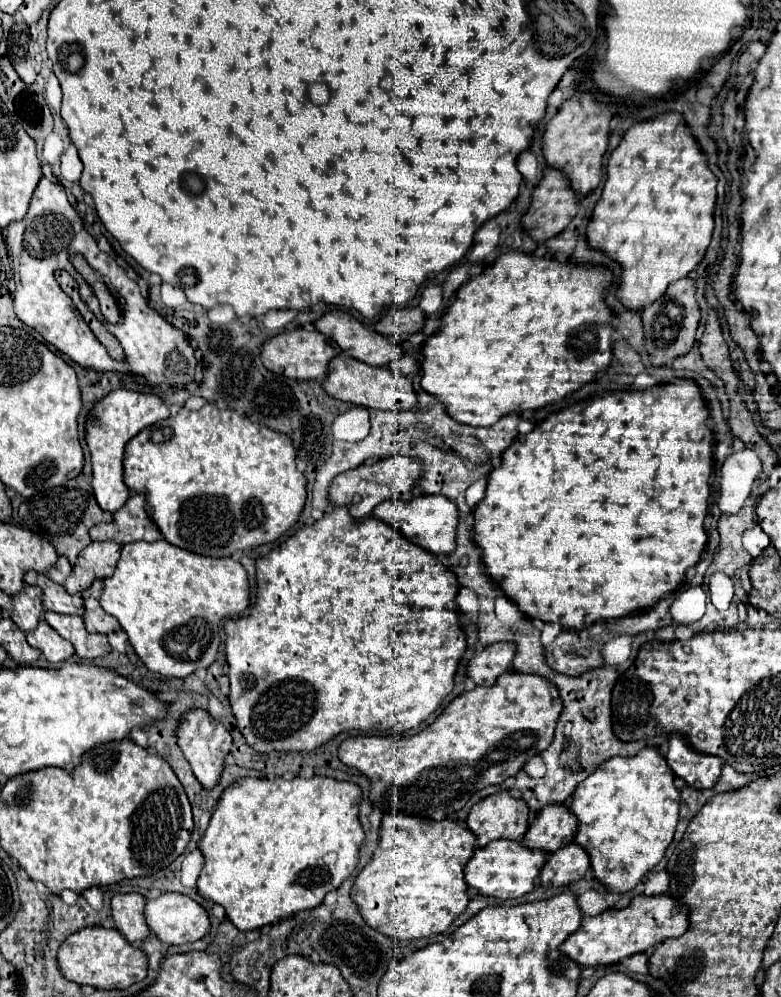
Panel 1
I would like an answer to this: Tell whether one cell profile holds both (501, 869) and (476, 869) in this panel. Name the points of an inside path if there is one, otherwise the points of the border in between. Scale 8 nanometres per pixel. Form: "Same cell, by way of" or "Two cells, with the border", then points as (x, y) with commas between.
Same cell, by way of (489, 868)

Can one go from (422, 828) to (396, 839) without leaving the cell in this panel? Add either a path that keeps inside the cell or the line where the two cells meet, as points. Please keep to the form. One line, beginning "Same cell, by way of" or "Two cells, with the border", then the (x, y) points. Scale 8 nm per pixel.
Same cell, by way of (417, 847)

